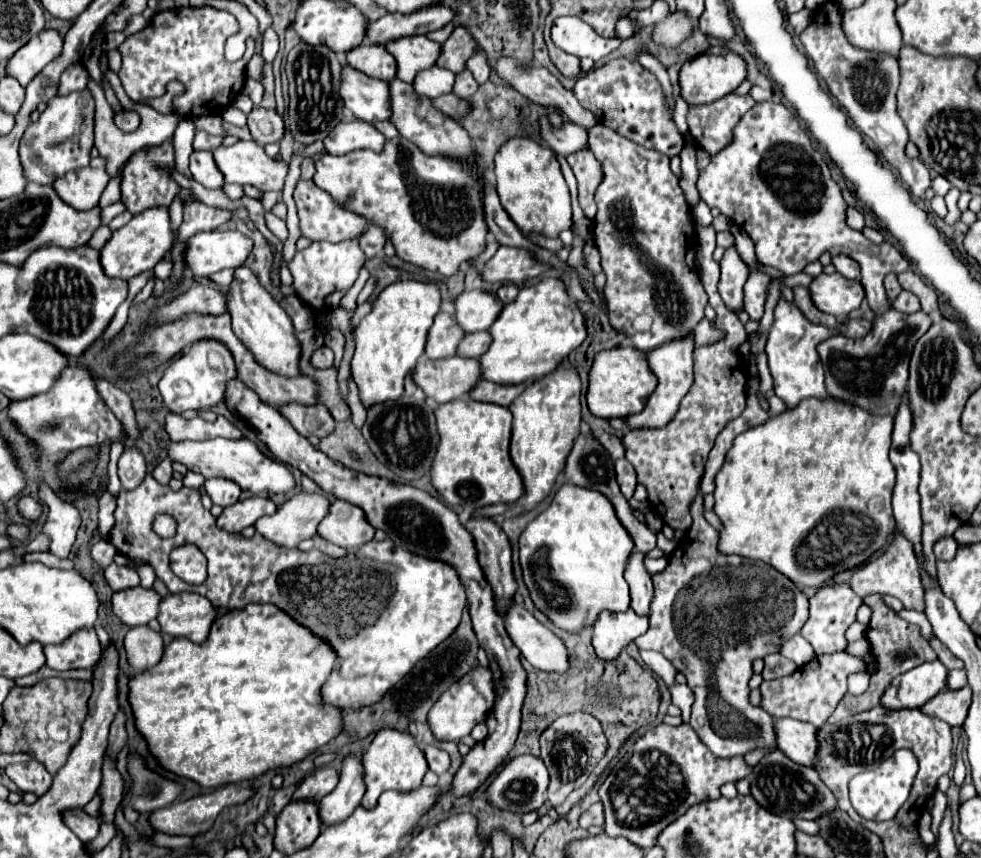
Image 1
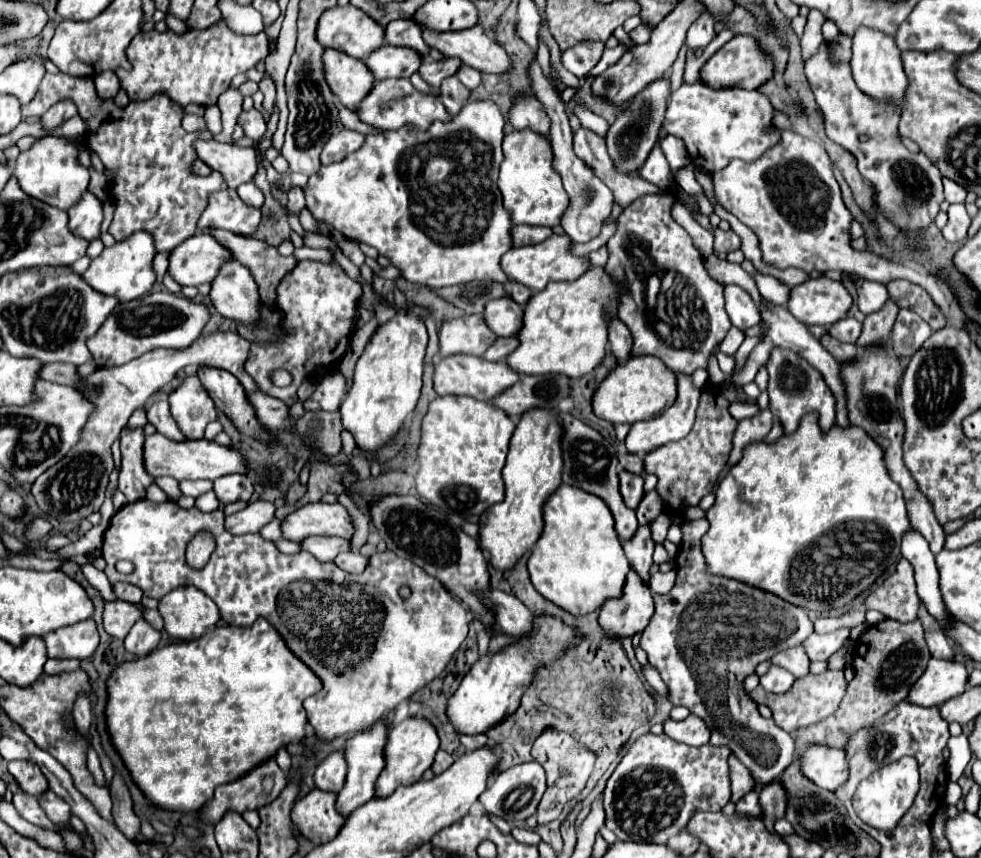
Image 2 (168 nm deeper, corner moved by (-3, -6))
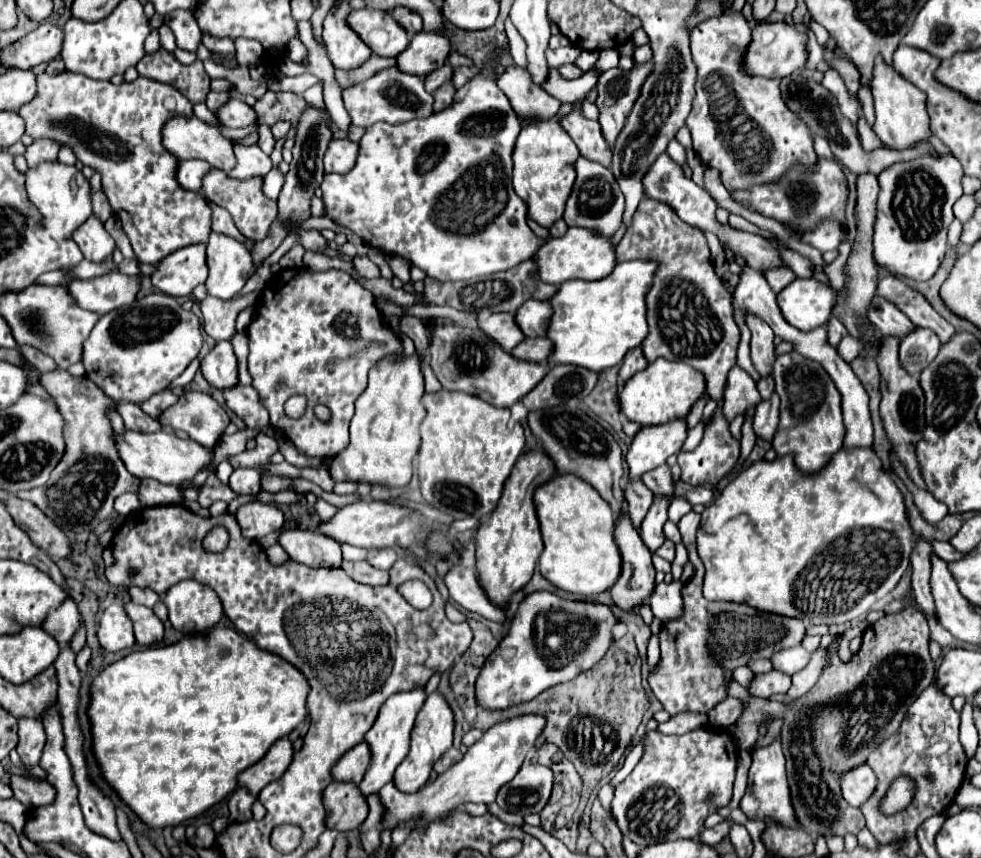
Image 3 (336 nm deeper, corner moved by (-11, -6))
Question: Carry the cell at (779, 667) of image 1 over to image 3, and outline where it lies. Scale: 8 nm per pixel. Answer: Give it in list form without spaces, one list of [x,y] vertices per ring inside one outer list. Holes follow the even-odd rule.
[[[771,670],[767,674],[757,674],[755,680],[749,686],[751,696],[761,696],[761,698],[771,698],[773,694],[787,694],[791,688],[791,676],[783,674],[779,670]]]

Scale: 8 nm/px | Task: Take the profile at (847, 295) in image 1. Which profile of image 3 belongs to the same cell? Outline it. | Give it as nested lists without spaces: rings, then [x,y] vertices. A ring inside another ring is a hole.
[[[795,278],[787,288],[777,294],[783,318],[799,328],[813,330],[825,326],[837,302],[837,290],[817,278]]]

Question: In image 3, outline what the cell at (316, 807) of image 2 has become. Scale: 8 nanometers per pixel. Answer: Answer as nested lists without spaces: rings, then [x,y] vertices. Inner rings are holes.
[[[331,782],[323,790],[325,826],[337,832],[353,832],[367,818],[367,802],[355,784]]]

